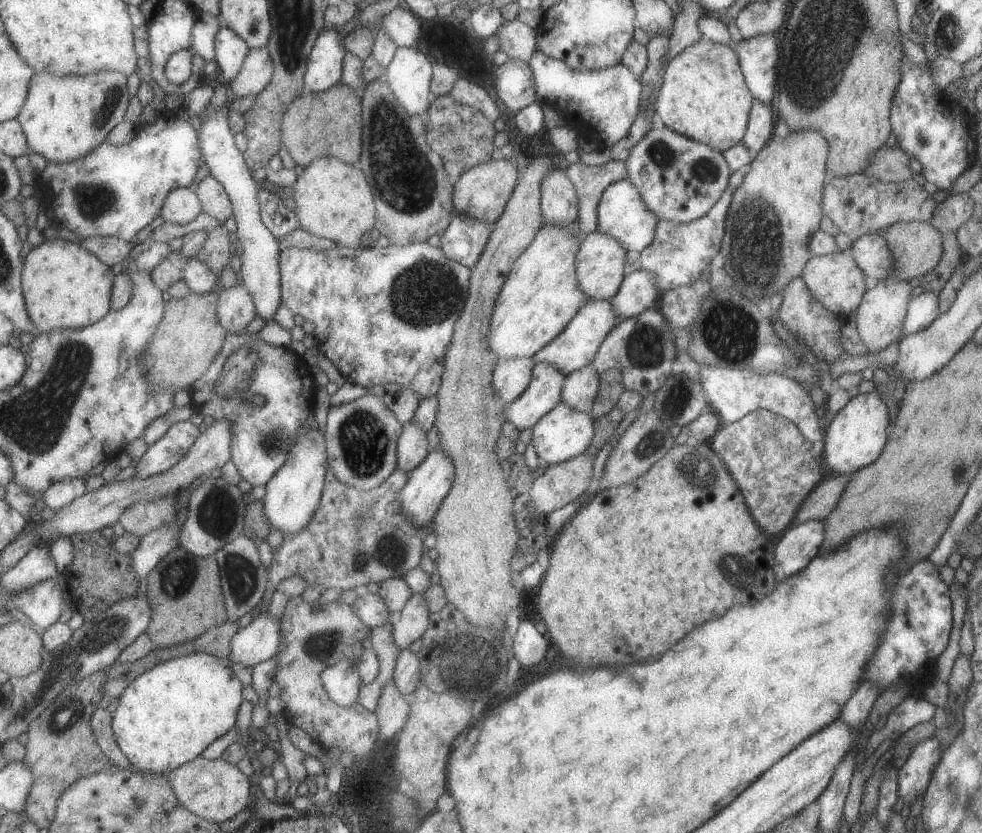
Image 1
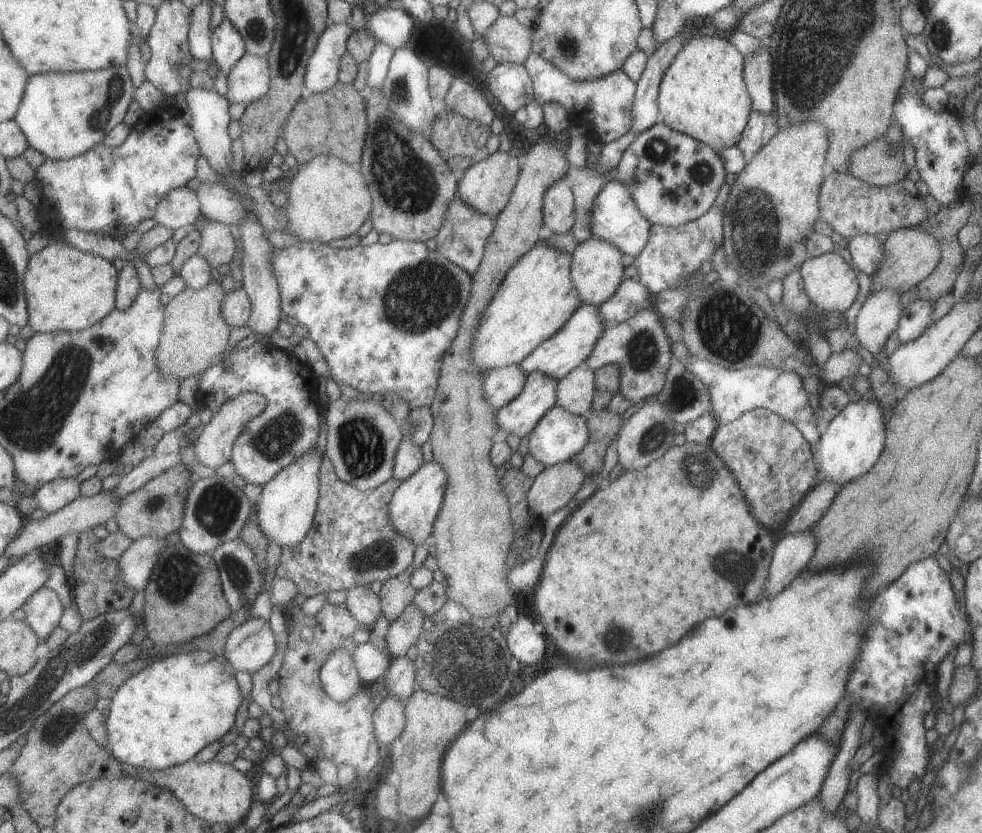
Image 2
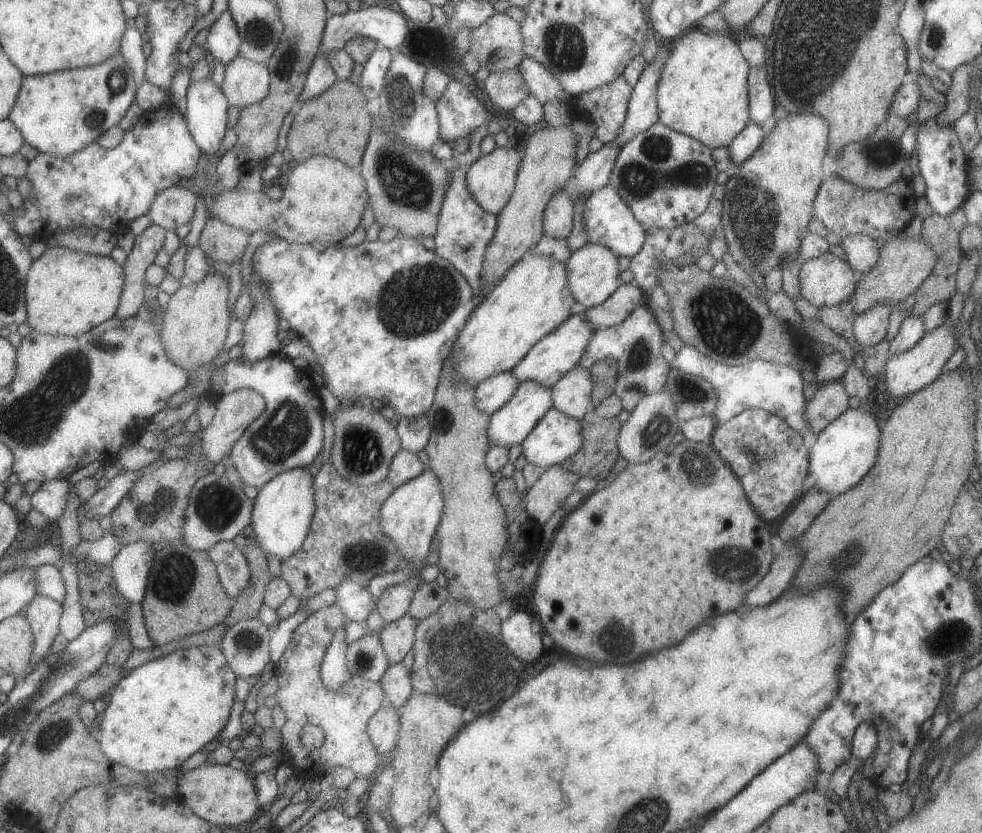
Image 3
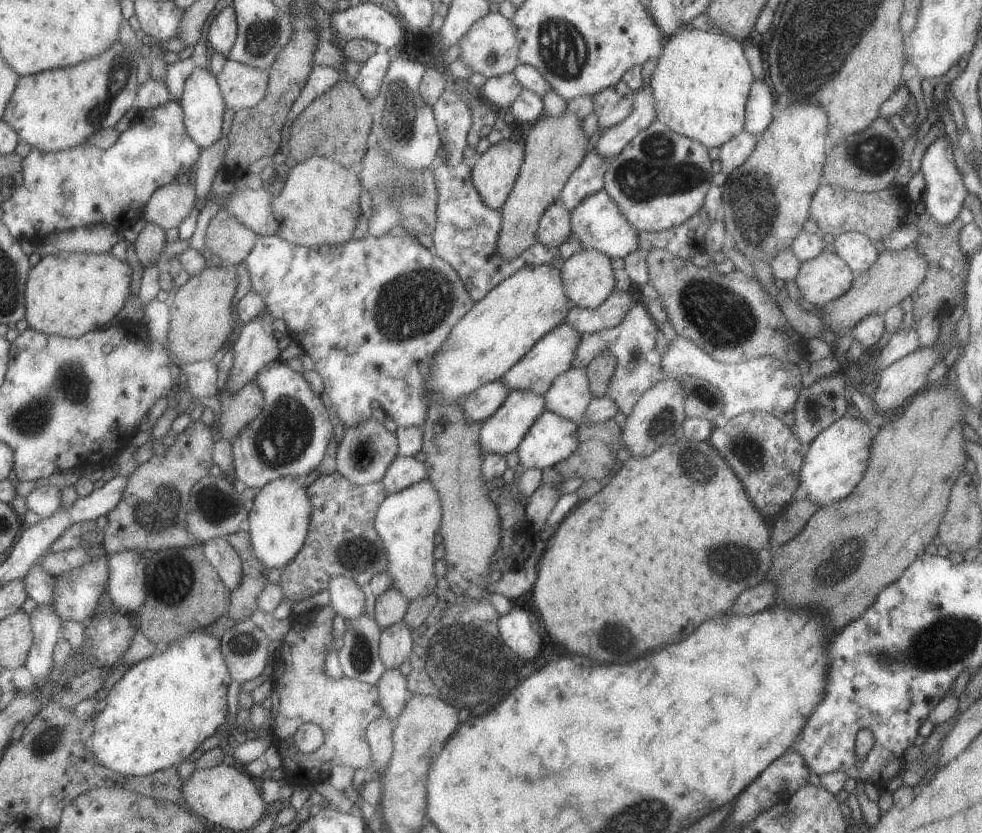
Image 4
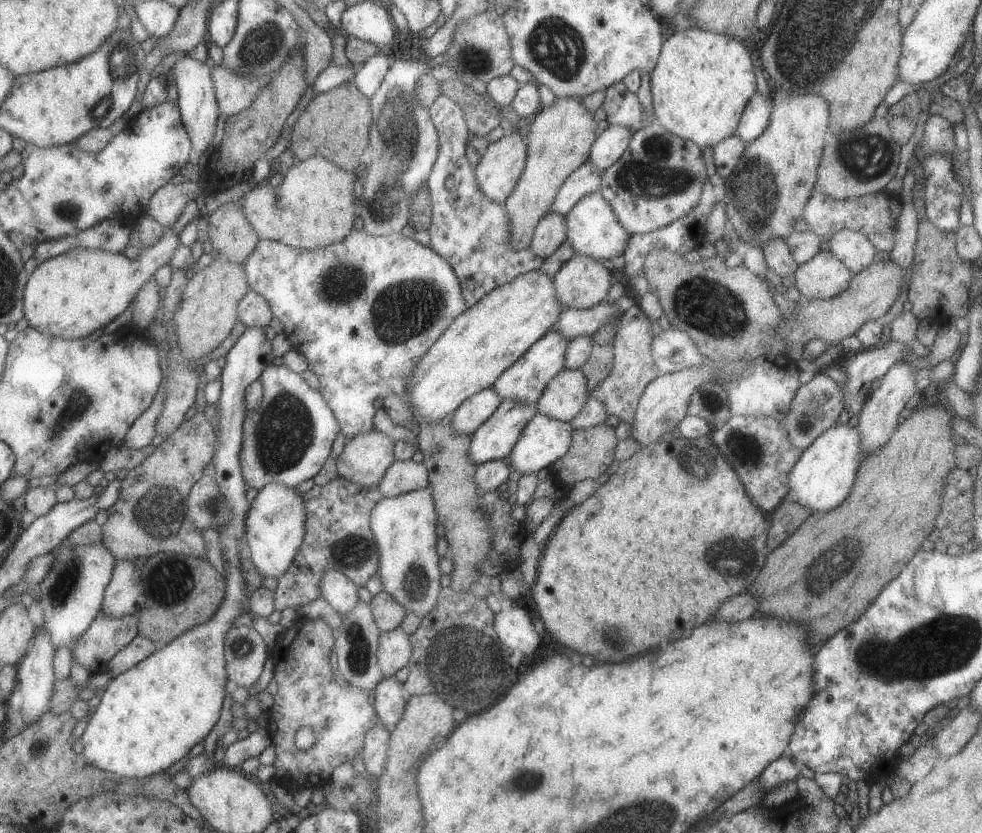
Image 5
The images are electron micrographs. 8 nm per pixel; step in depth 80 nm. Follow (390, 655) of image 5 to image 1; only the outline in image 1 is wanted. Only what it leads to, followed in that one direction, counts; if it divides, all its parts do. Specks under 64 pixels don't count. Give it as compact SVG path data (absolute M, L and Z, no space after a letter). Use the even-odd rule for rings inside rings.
M413 593L401 610L393 614L392 637L396 647L407 649L409 644L420 638L428 623L428 606L423 595Z

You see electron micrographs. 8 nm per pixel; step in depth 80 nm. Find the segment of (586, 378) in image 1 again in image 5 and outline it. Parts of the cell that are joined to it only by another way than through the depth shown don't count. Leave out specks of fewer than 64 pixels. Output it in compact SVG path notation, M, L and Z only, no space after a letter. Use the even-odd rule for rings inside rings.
M563 368L547 383L537 399L536 412L570 422L588 398L586 378L582 370Z

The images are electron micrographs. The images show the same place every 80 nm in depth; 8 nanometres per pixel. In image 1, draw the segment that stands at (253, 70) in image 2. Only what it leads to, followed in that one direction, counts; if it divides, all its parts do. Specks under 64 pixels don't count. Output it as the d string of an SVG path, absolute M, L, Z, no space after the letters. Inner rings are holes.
M266 46L249 49L242 69L229 82L235 98L259 94L271 80L273 69L273 63Z

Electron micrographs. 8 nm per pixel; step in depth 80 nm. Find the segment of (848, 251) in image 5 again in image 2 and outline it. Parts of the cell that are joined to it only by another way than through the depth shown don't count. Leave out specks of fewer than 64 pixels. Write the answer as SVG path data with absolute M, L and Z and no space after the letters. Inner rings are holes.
M860 234L848 239L845 246L851 256L851 263L857 271L872 277L882 263L882 243L875 235Z

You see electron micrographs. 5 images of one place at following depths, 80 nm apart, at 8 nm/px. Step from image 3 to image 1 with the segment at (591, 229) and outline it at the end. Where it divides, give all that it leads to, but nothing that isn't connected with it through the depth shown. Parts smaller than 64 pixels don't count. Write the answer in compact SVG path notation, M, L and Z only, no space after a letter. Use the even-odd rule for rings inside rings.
M627 177L605 187L596 208L596 219L598 231L618 240L631 257L635 257L652 241L659 221L653 211L646 209L636 186Z

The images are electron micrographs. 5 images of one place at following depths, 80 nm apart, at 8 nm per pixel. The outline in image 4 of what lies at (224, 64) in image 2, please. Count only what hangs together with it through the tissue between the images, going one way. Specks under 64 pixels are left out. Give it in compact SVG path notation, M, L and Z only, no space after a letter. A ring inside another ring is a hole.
M227 6L211 22L208 26L208 48L226 58L236 42L235 12L232 7Z

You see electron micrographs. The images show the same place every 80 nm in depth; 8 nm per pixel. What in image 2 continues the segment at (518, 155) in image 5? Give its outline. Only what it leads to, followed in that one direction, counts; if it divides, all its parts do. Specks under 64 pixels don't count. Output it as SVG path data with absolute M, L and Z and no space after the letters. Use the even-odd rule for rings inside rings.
M496 151L475 163L469 165L463 176L456 181L456 194L467 205L481 214L494 218L505 208L512 188L515 186L518 174L520 173L517 165L516 155L510 155L501 151Z

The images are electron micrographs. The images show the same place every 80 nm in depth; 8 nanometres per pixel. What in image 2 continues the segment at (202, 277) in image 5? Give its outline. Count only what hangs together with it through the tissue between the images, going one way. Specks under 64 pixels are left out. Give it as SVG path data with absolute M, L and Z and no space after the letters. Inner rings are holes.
M217 277L204 289L188 287L166 305L166 321L156 361L165 375L185 380L203 374L224 355L229 340L229 325L225 322L223 302L228 284Z

